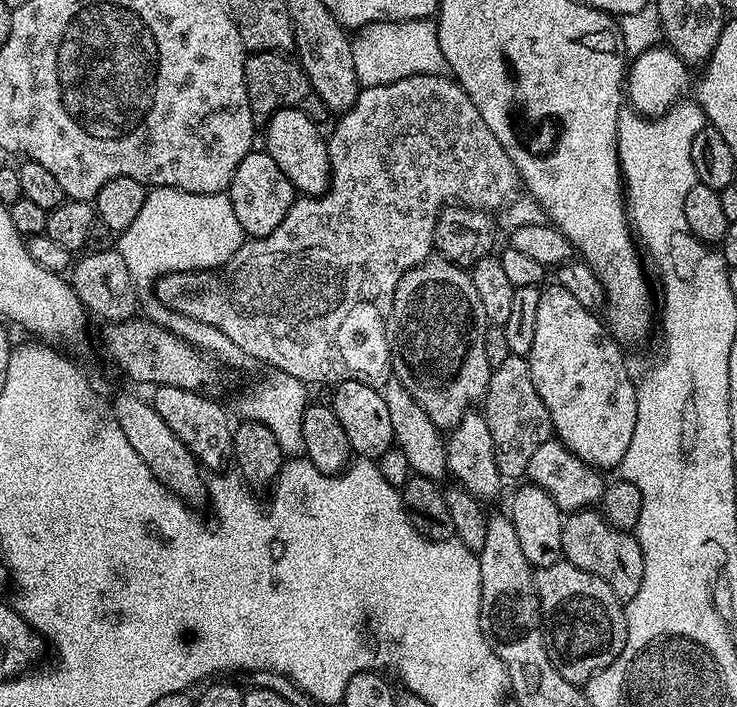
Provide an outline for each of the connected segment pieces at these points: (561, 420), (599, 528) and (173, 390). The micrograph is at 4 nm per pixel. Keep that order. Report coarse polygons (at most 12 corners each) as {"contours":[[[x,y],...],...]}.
{"contours":[[[561,284],[526,357],[555,439],[619,469],[638,418],[625,349]],[[599,511],[565,515],[563,559],[621,602],[642,586],[642,546]],[[159,386],[150,402],[201,467],[231,461],[234,428],[205,393]]]}

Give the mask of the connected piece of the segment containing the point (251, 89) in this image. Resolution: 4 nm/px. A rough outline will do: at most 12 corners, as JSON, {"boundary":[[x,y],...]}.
{"boundary":[[283,51],[244,61],[250,110],[267,121],[280,108],[329,119],[299,63]]}

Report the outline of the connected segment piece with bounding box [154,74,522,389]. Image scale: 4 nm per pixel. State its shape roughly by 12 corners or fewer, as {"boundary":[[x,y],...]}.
{"boundary":[[447,75],[361,87],[332,177],[154,284],[307,386],[383,389],[449,202],[520,171]]}

